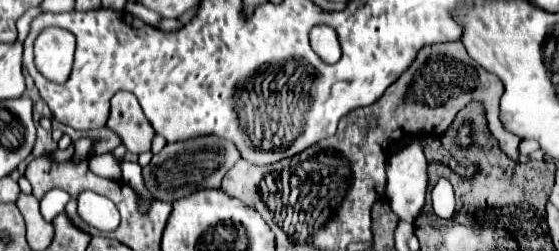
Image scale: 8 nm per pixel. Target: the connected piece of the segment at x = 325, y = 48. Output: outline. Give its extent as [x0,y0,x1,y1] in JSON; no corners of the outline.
[311,26,339,62]

